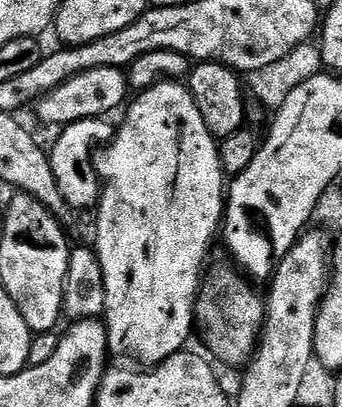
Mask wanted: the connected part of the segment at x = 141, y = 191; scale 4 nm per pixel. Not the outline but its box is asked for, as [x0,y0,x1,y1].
[92,82,228,366]

